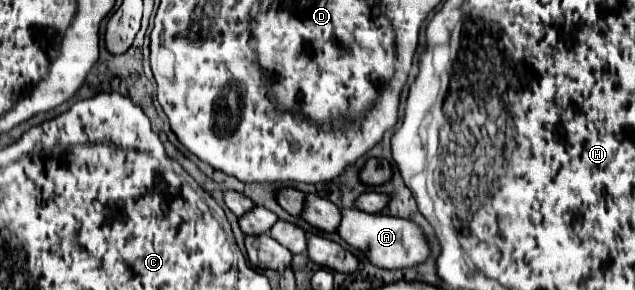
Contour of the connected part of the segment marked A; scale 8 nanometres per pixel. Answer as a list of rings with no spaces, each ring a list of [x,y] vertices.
[[[342,209],[342,219],[336,233],[354,249],[362,251],[368,261],[382,269],[402,269],[422,263],[428,257],[428,243],[420,227],[408,219],[398,219],[380,213],[364,213],[358,209]]]

